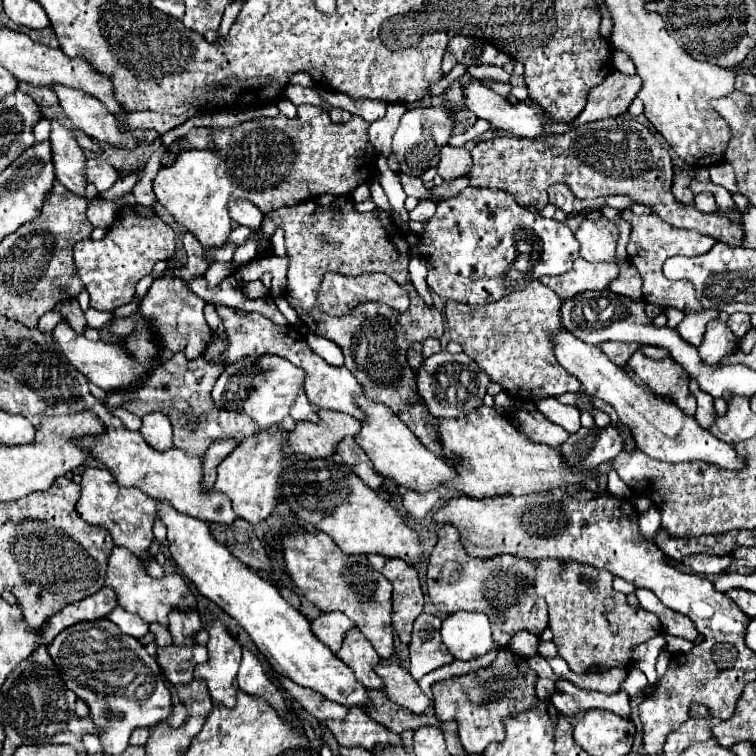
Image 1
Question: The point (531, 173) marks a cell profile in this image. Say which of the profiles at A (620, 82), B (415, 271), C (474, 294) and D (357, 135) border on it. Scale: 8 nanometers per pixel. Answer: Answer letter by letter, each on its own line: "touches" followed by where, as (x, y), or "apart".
A: touches (597, 119)
B: apart
C: touches (509, 193)
D: apart

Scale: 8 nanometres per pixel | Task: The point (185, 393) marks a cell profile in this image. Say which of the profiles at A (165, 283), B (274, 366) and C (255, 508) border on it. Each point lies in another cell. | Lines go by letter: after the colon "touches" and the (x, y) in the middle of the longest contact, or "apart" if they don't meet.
A: touches (185, 355)
B: touches (230, 409)
C: touches (249, 436)

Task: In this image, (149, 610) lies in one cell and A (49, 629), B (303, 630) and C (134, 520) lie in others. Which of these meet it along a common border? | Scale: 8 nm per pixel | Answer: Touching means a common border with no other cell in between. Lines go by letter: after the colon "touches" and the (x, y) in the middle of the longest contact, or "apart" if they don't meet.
A: touches (112, 592)
B: touches (181, 573)
C: touches (129, 550)

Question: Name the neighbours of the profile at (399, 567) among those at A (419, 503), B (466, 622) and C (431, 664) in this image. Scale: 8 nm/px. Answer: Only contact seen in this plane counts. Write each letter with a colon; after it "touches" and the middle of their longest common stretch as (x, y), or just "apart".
A: apart
B: apart
C: touches (412, 628)

